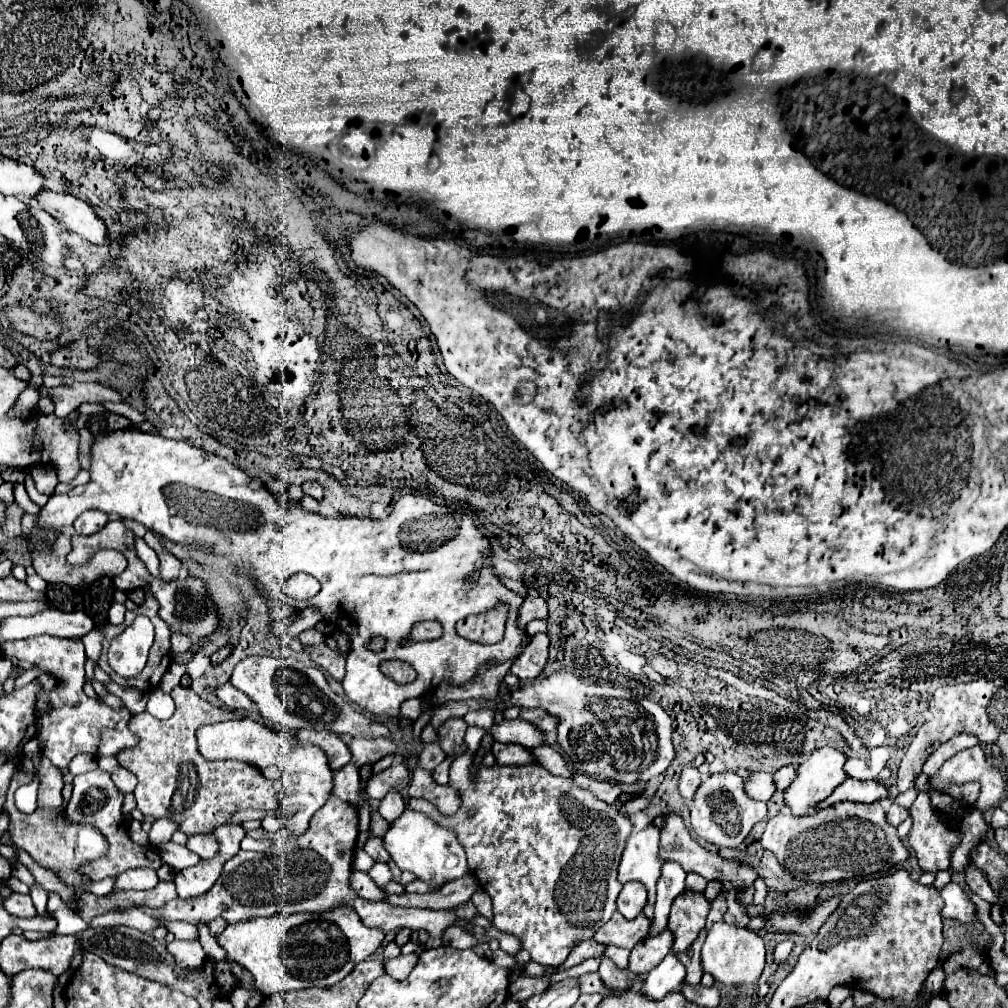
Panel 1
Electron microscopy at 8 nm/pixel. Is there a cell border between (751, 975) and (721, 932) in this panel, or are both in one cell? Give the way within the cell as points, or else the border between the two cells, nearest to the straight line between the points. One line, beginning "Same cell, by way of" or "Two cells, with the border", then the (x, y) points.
Same cell, by way of (730, 949)

